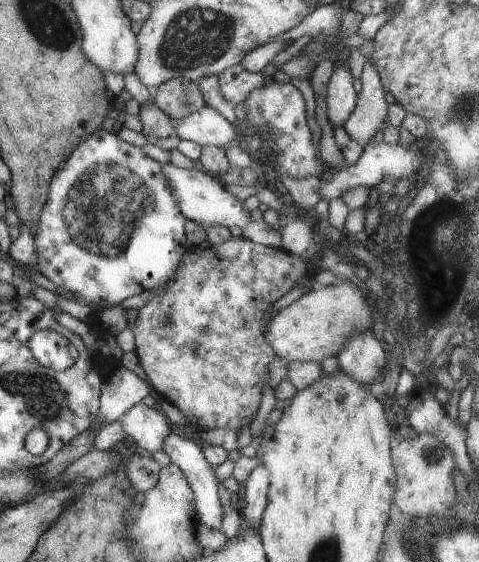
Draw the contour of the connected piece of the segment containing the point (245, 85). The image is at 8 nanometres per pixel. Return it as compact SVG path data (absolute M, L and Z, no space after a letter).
M239 64L229 66L225 68L218 77L218 88L221 95L232 106L235 103L241 103L249 95L252 89L258 86L263 86L265 83L269 83L269 78L264 78L259 72L250 72L244 70Z

